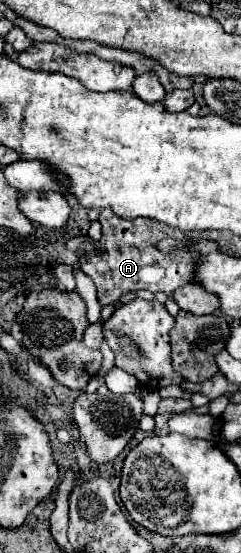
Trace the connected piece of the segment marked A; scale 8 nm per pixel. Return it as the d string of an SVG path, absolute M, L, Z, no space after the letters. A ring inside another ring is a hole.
M109 209L101 211L99 223L103 225L103 235L99 239L99 247L97 249L90 247L80 251L79 263L81 263L81 271L93 279L101 307L105 307L109 303L117 303L119 297L129 291L147 289L151 293L163 291L163 293L171 295L177 287L191 283L193 273L195 273L195 257L191 257L191 251L187 249L187 245L183 249L173 251L171 255L163 255L155 247L161 239L175 237L175 239L189 241L189 239L201 237L201 239L215 239L217 243L225 245L225 237L221 231L191 233L191 237L185 237L181 231L169 229L163 223L157 223L151 219L127 221L127 219L121 219L119 215L113 215L113 211L109 211Z

